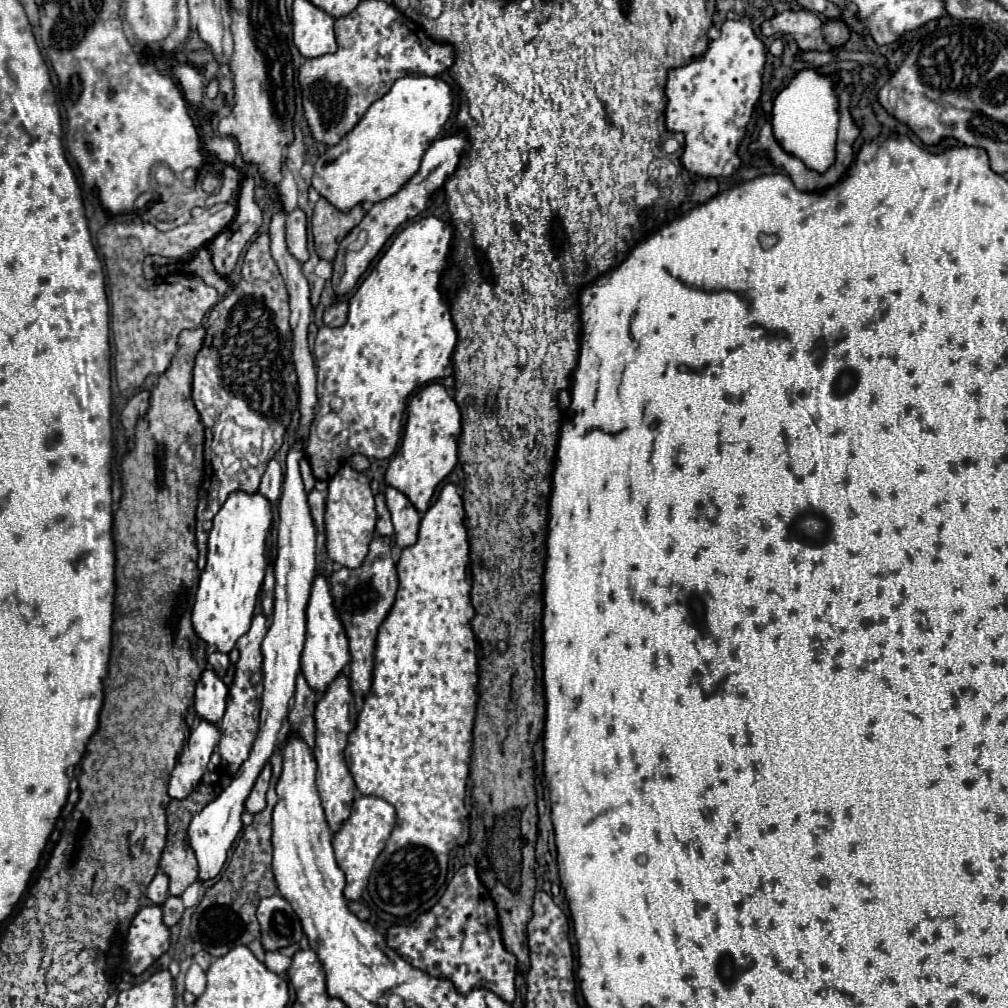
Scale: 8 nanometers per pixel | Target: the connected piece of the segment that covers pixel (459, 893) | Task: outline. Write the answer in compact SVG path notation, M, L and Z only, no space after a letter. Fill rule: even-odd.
M473 865L461 867L449 881L441 899L411 925L393 925L387 929L387 945L409 961L413 967L449 979L459 993L475 987L493 991L503 1001L515 999L515 957L503 947L499 919L493 899L477 877Z

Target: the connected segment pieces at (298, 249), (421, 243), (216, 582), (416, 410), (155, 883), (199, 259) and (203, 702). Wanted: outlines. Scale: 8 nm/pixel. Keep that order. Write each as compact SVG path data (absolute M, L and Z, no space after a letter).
M295 207L287 215L287 247L293 257L297 257L299 263L305 263L309 259L307 251L307 219L303 209Z
M421 217L403 227L395 235L393 245L379 259L377 267L365 277L355 295L349 299L347 323L339 329L319 329L315 339L319 407L329 407L333 397L341 397L343 407L339 417L343 429L329 443L321 441L315 433L309 435L305 455L311 463L315 479L329 481L353 453L375 459L391 457L401 437L401 419L407 397L413 393L415 387L449 377L453 373L453 349L457 343L457 329L451 319L451 303L447 303L441 291L441 277L451 265L449 259L453 251L453 231L455 227L439 217Z
M233 491L213 517L207 539L207 565L201 571L193 605L193 627L197 635L223 653L235 647L235 641L249 631L253 609L265 577L265 539L273 521L273 505L259 491Z
M441 383L425 385L407 405L407 423L399 451L391 459L385 481L405 493L423 513L429 507L435 487L457 465L457 441L461 433L461 413Z
M157 873L155 879L149 883L147 887L147 897L151 899L151 903L155 905L163 905L163 901L169 897L169 879L165 873Z
M201 247L195 257L187 263L187 273L193 273L193 275L199 275L207 285L215 287L219 295L223 295L227 291L227 283L223 277L219 277L213 269L213 263L211 263L211 257L209 257L209 251L205 247Z
M205 669L201 679L197 681L195 691L197 715L205 717L207 721L219 723L225 713L225 699L227 699L227 685L213 669Z

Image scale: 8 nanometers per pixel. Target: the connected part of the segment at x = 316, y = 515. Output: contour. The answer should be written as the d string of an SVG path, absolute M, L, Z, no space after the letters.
M311 489L309 495L309 507L311 507L311 515L315 519L315 525L319 531L323 531L323 513L325 513L325 495L317 489Z

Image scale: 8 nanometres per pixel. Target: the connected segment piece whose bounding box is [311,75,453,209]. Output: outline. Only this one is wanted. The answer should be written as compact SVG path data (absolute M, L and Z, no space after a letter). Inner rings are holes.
M407 75L393 83L389 93L371 103L363 119L315 163L315 191L337 205L351 209L357 203L377 203L391 197L413 177L431 141L441 133L453 111L453 89L439 77Z

